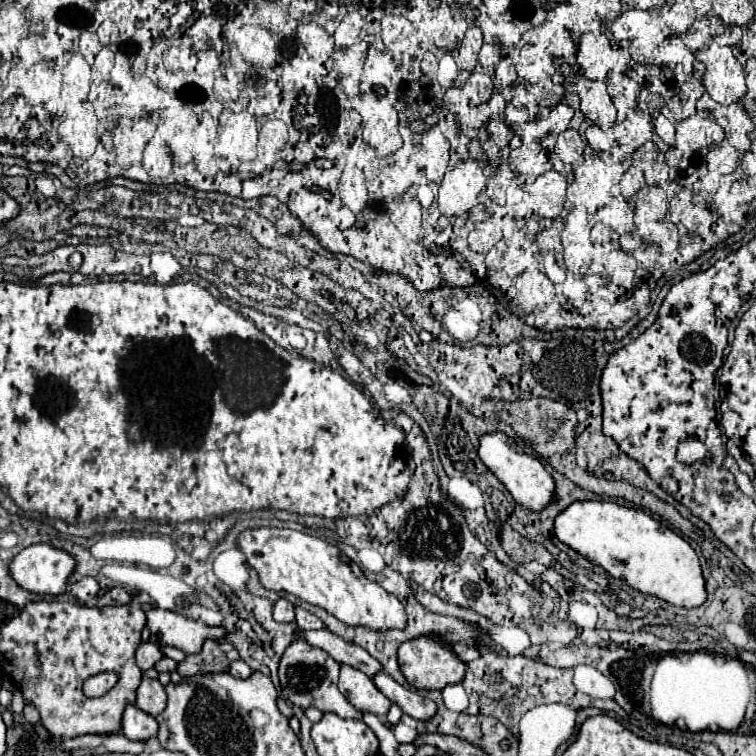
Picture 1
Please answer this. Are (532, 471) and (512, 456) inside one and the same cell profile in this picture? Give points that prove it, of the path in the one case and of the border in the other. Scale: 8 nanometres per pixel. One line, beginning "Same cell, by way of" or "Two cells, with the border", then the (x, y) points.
Same cell, by way of (524, 463)

